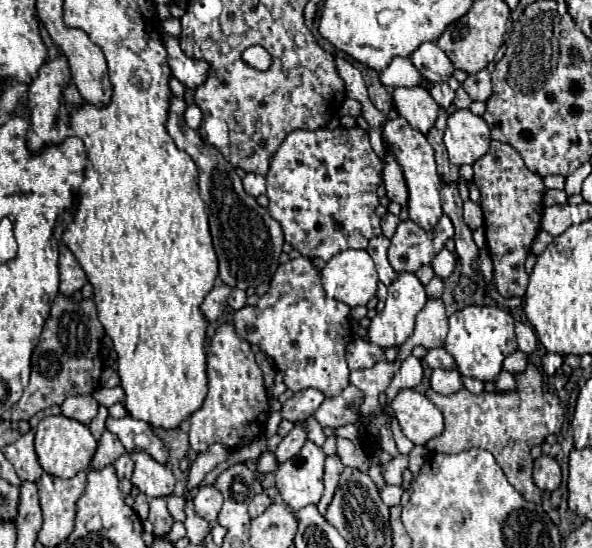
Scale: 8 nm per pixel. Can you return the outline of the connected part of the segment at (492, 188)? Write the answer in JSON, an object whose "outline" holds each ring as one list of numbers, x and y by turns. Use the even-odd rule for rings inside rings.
{"outline":[[502,141,490,143,490,153,480,157,474,165,474,183,480,189,480,205,484,211,484,231,490,257,494,261,494,287,502,297,524,295,528,287,528,275,524,271,526,255,540,231,542,197,546,187,542,177,528,171,520,153]]}

